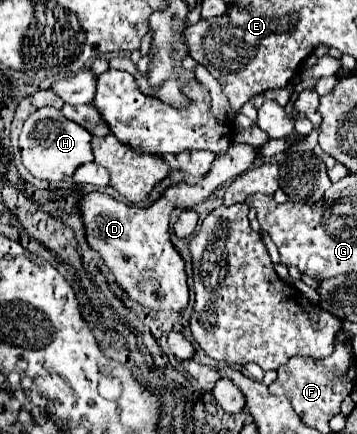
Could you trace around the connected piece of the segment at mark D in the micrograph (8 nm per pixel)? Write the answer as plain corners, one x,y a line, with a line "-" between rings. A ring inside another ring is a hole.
233,143
225,155
217,155
215,163
205,175
203,185
171,185
151,207
131,207
115,201
105,193
89,193
79,201
85,221
87,243
99,251
105,265
113,271
123,291
137,303
151,309
181,311
189,301
189,287
185,275
185,263
177,249
169,241
169,215
173,209
191,209
205,201
219,185
231,177
243,175
257,159
257,147
245,143

